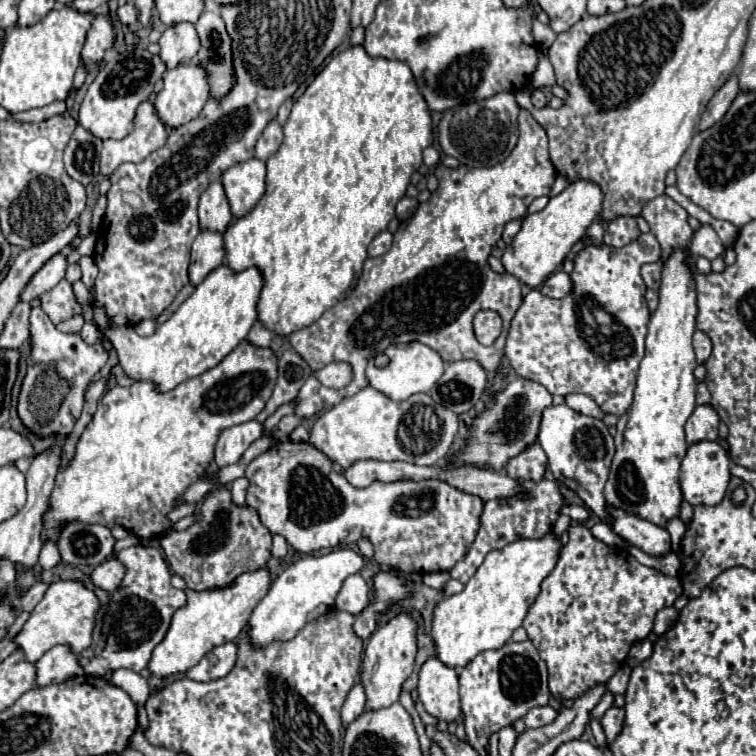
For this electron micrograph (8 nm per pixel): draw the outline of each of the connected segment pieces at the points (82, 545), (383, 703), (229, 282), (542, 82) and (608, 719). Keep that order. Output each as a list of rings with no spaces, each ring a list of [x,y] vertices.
[[[67,522],[57,540],[63,562],[89,568],[105,562],[113,554],[113,544],[115,538],[109,528],[83,522]]]
[[[409,612],[393,616],[385,626],[379,626],[371,634],[363,652],[363,674],[361,674],[361,682],[367,694],[367,710],[387,708],[389,704],[399,700],[401,684],[413,672],[415,656],[417,656],[417,620]]]
[[[221,264],[195,288],[195,292],[177,308],[177,312],[157,326],[153,336],[139,336],[131,326],[109,326],[103,308],[93,308],[95,322],[107,332],[113,342],[119,364],[133,380],[155,382],[161,392],[173,390],[177,384],[203,374],[217,366],[241,340],[247,338],[253,322],[257,320],[257,300],[263,288],[263,274],[251,266],[235,272]]]
[[[541,52],[539,56],[539,66],[537,72],[533,74],[533,88],[545,88],[545,86],[553,86],[555,84],[555,74],[553,74],[553,66],[549,64],[549,58],[545,52]]]
[[[611,706],[603,714],[601,726],[603,726],[603,732],[607,736],[607,744],[611,744],[619,736],[619,732],[623,728],[623,720],[625,720],[625,710],[623,708],[617,708],[617,706]]]

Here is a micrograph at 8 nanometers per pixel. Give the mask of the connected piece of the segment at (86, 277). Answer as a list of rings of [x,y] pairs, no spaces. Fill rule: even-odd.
[[[83,256],[81,260],[79,260],[79,266],[81,266],[81,272],[83,272],[83,284],[87,286],[87,288],[91,288],[93,286],[93,282],[95,282],[95,278],[97,278],[97,266],[95,266],[95,260],[93,260],[93,256]]]

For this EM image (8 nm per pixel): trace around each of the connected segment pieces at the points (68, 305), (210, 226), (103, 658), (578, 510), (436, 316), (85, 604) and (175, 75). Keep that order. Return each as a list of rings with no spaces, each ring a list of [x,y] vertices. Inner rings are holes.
[[[61,280],[53,290],[45,292],[41,296],[41,308],[49,316],[53,324],[65,322],[75,314],[83,312],[83,306],[76,302],[72,290],[72,284],[67,280]]]
[[[219,180],[211,182],[211,186],[203,192],[199,200],[199,226],[201,230],[211,232],[225,232],[231,224],[233,216],[227,204],[227,196],[223,192],[223,186]]]
[[[131,546],[117,554],[117,558],[125,564],[127,574],[121,586],[111,596],[111,604],[105,616],[103,632],[107,636],[107,644],[101,656],[95,656],[83,670],[91,676],[105,676],[107,670],[131,668],[141,672],[147,668],[153,648],[163,640],[169,620],[173,612],[185,604],[185,592],[171,586],[171,572],[157,548],[151,546]]]
[[[564,506],[560,510],[560,514],[568,515],[579,523],[584,523],[589,518],[587,509],[582,506]]]
[[[521,110],[519,112],[519,142],[503,162],[491,168],[469,168],[469,166],[447,168],[439,164],[435,168],[435,176],[439,178],[439,188],[431,194],[427,202],[419,204],[417,212],[409,220],[401,222],[399,230],[393,234],[395,236],[393,246],[387,254],[365,260],[363,272],[353,292],[345,300],[329,308],[317,322],[289,336],[291,346],[299,352],[299,356],[309,364],[313,372],[331,364],[331,356],[335,360],[343,360],[353,366],[353,380],[341,390],[327,388],[315,376],[309,376],[297,396],[295,414],[299,418],[307,418],[307,416],[317,414],[319,410],[327,410],[333,404],[339,404],[343,398],[349,398],[357,394],[359,390],[363,390],[369,384],[365,376],[367,360],[381,354],[389,344],[407,344],[407,342],[417,340],[437,350],[445,362],[473,358],[487,372],[497,370],[503,358],[503,346],[505,346],[505,336],[509,330],[509,320],[513,318],[513,312],[517,312],[523,300],[523,290],[521,290],[523,284],[511,274],[493,272],[491,266],[487,264],[487,258],[489,258],[489,252],[495,248],[497,240],[501,238],[503,226],[511,220],[523,218],[527,214],[527,206],[535,198],[551,192],[551,186],[557,178],[557,170],[549,158],[547,132],[543,130],[543,126],[535,122],[535,118],[527,110]],[[481,310],[495,310],[503,320],[503,330],[491,346],[479,344],[473,334],[473,318]]]
[[[77,580],[53,582],[47,594],[43,596],[43,600],[35,606],[31,618],[25,622],[21,632],[15,636],[17,646],[23,648],[25,658],[29,662],[37,662],[55,644],[69,644],[73,652],[81,654],[93,642],[97,612],[99,612],[99,600],[93,590],[85,588]]]
[[[181,62],[165,72],[165,88],[155,98],[155,108],[167,128],[177,128],[199,116],[209,100],[207,76],[207,70],[193,62]]]

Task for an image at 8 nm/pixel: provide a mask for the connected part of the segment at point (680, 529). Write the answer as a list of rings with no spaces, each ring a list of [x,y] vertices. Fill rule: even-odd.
[[[677,517],[667,523],[666,530],[671,536],[672,551],[675,553],[679,552],[681,548],[680,543],[685,534],[686,525],[679,517]]]

